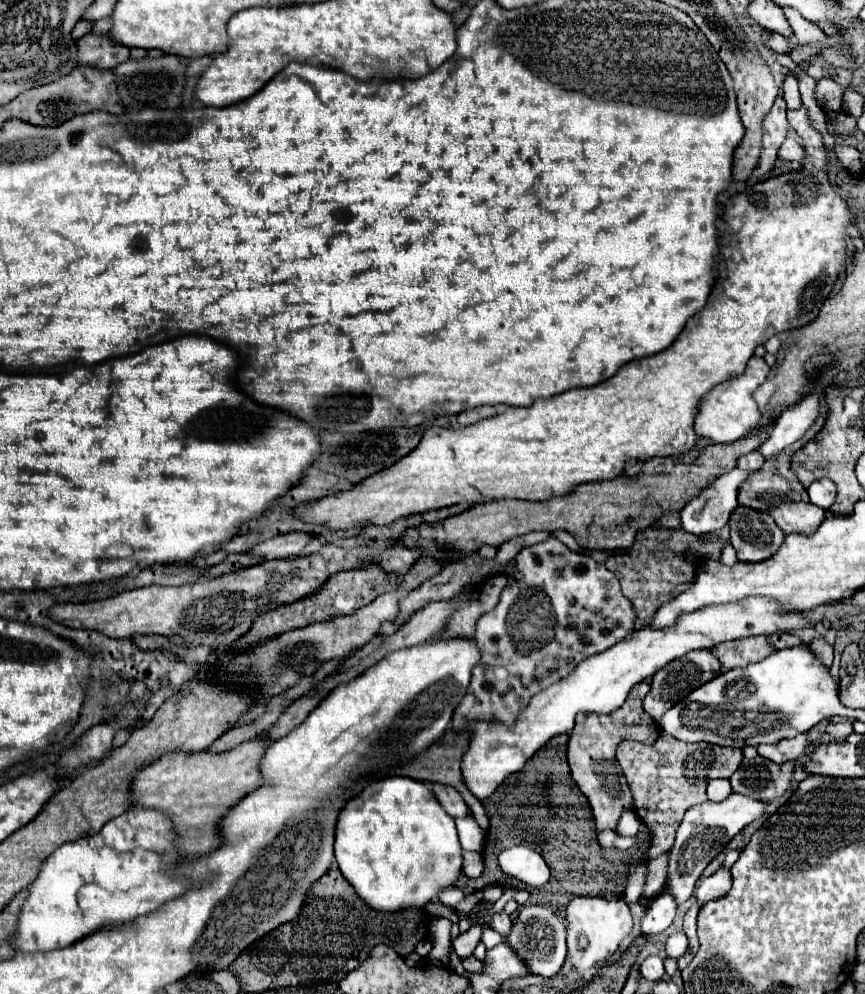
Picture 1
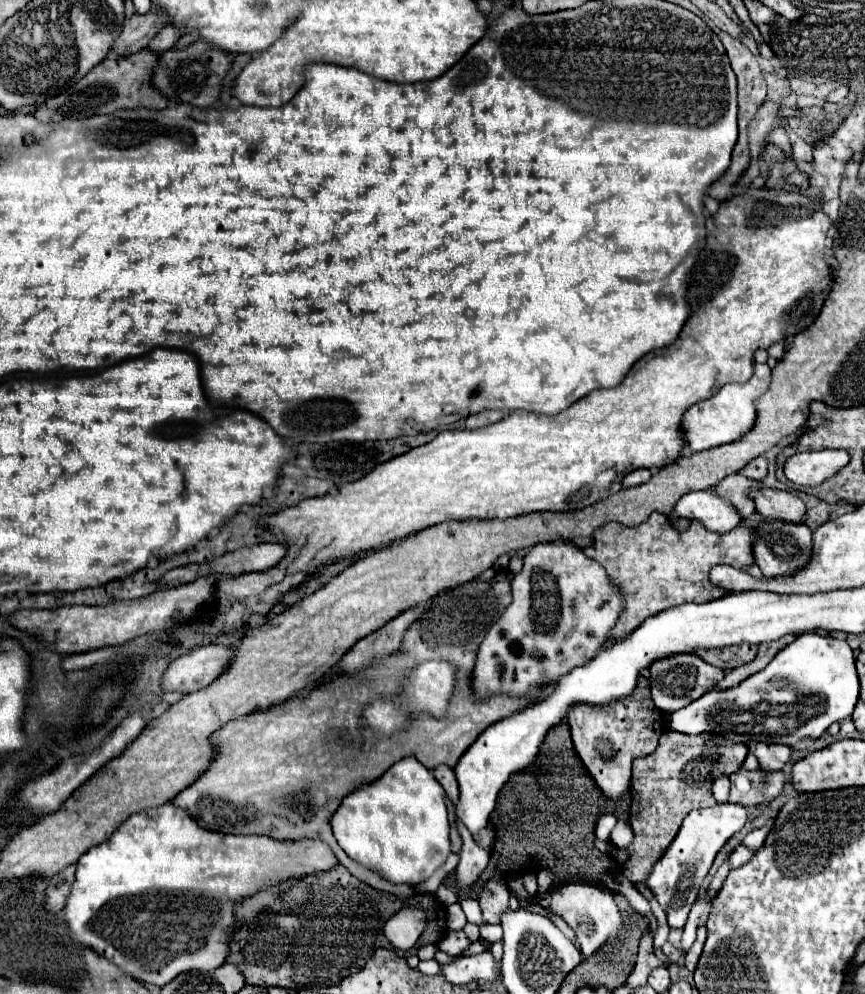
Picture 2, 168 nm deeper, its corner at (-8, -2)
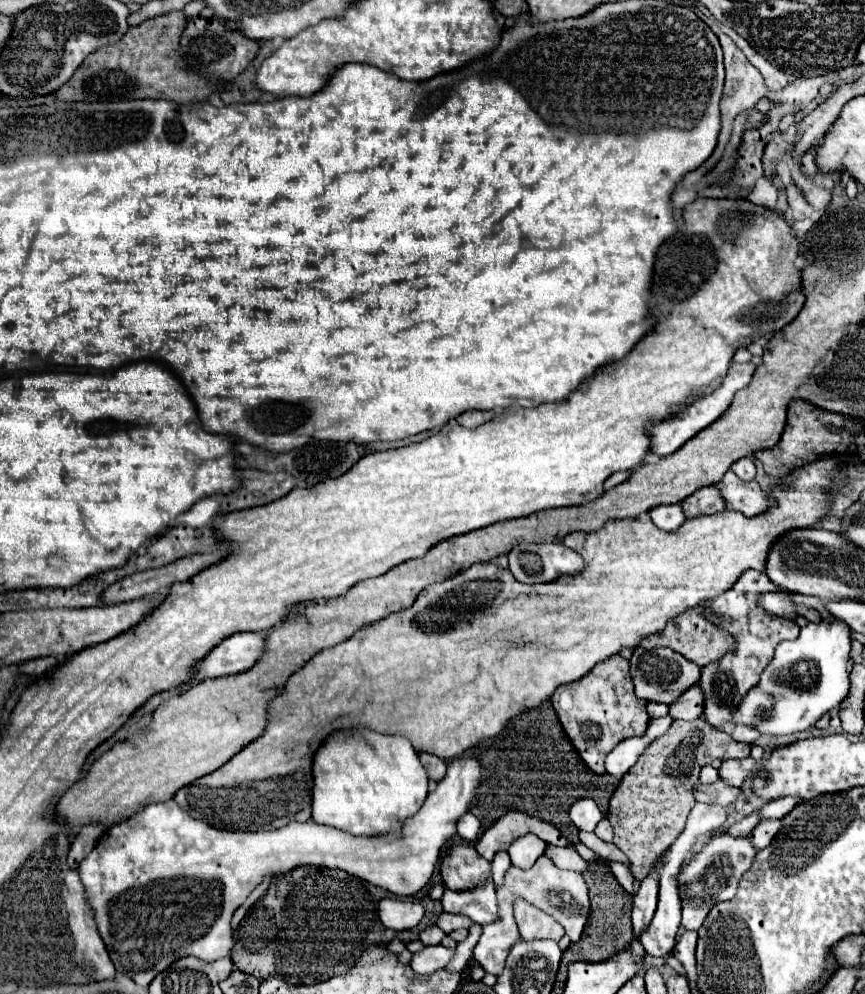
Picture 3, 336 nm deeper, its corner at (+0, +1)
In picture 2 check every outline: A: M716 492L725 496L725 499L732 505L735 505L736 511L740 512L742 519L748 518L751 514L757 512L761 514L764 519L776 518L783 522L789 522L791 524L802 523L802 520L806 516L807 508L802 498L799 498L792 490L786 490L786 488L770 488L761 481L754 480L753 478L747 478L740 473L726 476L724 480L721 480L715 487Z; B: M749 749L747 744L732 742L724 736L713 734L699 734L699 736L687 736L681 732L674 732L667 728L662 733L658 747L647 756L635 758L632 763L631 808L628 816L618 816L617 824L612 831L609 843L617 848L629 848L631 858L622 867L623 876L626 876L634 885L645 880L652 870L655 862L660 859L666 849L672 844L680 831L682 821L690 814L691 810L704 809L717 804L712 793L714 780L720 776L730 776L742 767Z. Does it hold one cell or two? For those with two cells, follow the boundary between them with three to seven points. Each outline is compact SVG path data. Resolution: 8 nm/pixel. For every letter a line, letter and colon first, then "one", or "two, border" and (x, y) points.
A: two, border (761, 484), (755, 485), (749, 493), (756, 511)
B: two, border (627, 817), (633, 831), (633, 839), (627, 847)

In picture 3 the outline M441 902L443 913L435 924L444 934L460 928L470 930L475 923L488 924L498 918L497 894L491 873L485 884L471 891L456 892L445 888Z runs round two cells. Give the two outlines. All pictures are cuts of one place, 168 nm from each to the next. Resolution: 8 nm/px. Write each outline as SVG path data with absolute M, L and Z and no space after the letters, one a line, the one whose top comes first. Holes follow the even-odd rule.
M491 873L485 884L471 891L456 892L445 888L441 902L443 912L466 915L481 925L498 918L497 894Z
M443 912L439 915L435 924L437 928L441 929L441 932L449 934L460 928L470 930L475 925L475 922L466 915Z

